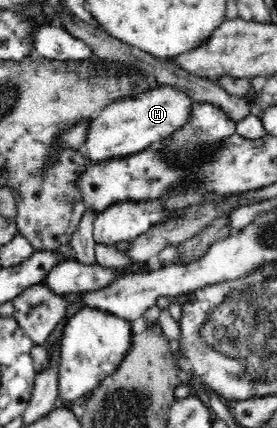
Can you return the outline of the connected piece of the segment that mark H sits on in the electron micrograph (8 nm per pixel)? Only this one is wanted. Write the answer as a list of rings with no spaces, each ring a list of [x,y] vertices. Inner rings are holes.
[[[167,85],[141,93],[132,99],[112,102],[89,121],[80,152],[89,163],[101,164],[106,160],[145,151],[151,144],[167,138],[187,122],[191,102],[191,97]]]

